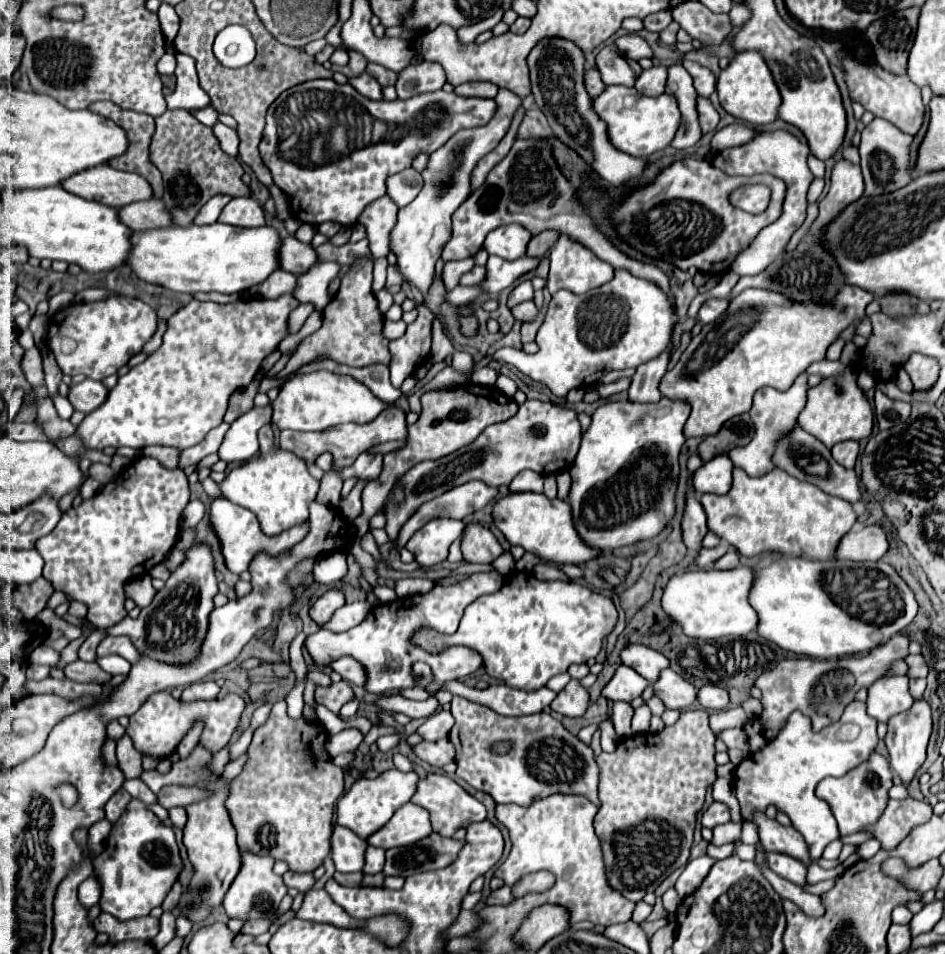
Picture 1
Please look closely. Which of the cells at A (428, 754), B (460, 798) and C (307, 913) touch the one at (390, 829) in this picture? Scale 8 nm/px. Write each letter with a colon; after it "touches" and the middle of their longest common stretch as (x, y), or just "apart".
A: apart
B: touches (425, 810)
C: apart

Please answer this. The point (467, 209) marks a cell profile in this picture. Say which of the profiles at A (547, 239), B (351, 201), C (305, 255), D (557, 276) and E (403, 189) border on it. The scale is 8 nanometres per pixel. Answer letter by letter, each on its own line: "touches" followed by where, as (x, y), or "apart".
A: touches (546, 230)
B: apart
C: apart
D: touches (589, 250)
E: apart

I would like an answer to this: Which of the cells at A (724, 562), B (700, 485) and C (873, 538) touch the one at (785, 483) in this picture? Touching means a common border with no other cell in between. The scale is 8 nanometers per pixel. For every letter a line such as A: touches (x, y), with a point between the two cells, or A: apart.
A: touches (735, 550)
B: touches (715, 493)
C: touches (840, 541)

